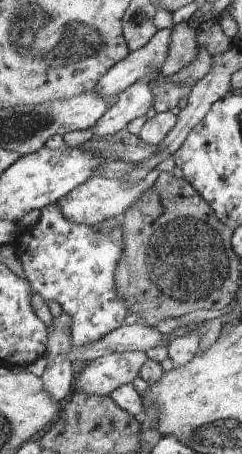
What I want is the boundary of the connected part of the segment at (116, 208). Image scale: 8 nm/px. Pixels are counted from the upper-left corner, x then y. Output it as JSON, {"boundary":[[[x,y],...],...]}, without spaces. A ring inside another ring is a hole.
{"boundary":[[[155,168],[151,169],[148,171],[146,179],[142,179],[138,183],[130,183],[130,181],[124,181],[122,178],[106,179],[96,175],[66,195],[59,203],[60,209],[68,221],[74,221],[78,225],[96,226],[110,217],[125,217],[129,208],[133,207],[138,199],[142,199],[152,189],[160,174],[161,172]]]}

